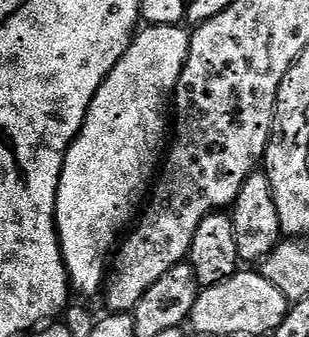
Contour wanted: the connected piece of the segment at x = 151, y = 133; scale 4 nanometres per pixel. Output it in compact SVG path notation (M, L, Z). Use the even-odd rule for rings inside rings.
M145 25L138 30L127 53L123 53L119 65L111 69L111 73L95 93L87 109L81 132L73 138L73 144L65 153L55 205L57 240L61 242L61 256L69 274L70 288L76 294L77 291L81 295L93 295L96 291L98 294L104 288L111 266L111 256L119 240L126 234L127 228L138 218L154 186L155 176L167 151L167 140L171 135L171 104L177 94L183 65L189 56L191 35L183 28L181 25Z

